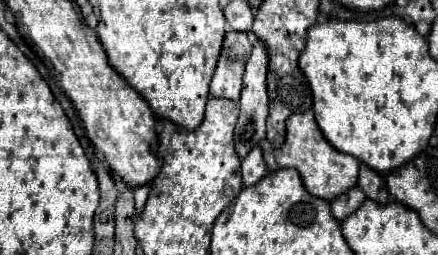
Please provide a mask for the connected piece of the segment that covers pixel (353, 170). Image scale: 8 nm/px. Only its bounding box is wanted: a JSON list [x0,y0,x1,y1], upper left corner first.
[259,110,359,200]

